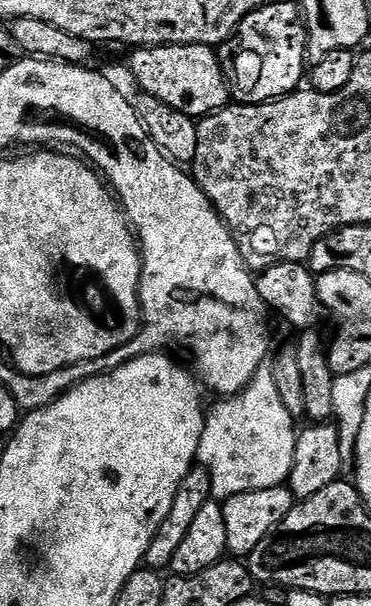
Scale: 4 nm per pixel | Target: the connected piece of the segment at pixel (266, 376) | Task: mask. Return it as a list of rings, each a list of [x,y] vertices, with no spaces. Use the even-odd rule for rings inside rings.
[[[273,368],[258,369],[238,396],[217,403],[219,405],[209,406],[196,458],[197,464],[206,469],[212,479],[211,498],[221,503],[232,495],[286,485],[298,433],[294,429],[295,417],[280,399]]]

